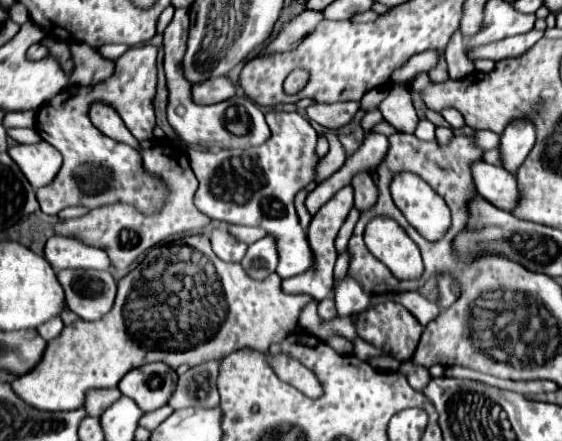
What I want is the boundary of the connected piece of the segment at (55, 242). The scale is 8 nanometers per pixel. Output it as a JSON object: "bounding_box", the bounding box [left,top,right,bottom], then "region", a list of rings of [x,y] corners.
{"bounding_box":[45,236,109,270],"region":[[[51,236],[45,244],[45,258],[53,266],[53,270],[63,268],[93,268],[105,270],[109,268],[109,256],[105,250],[83,244],[77,238]]]}

